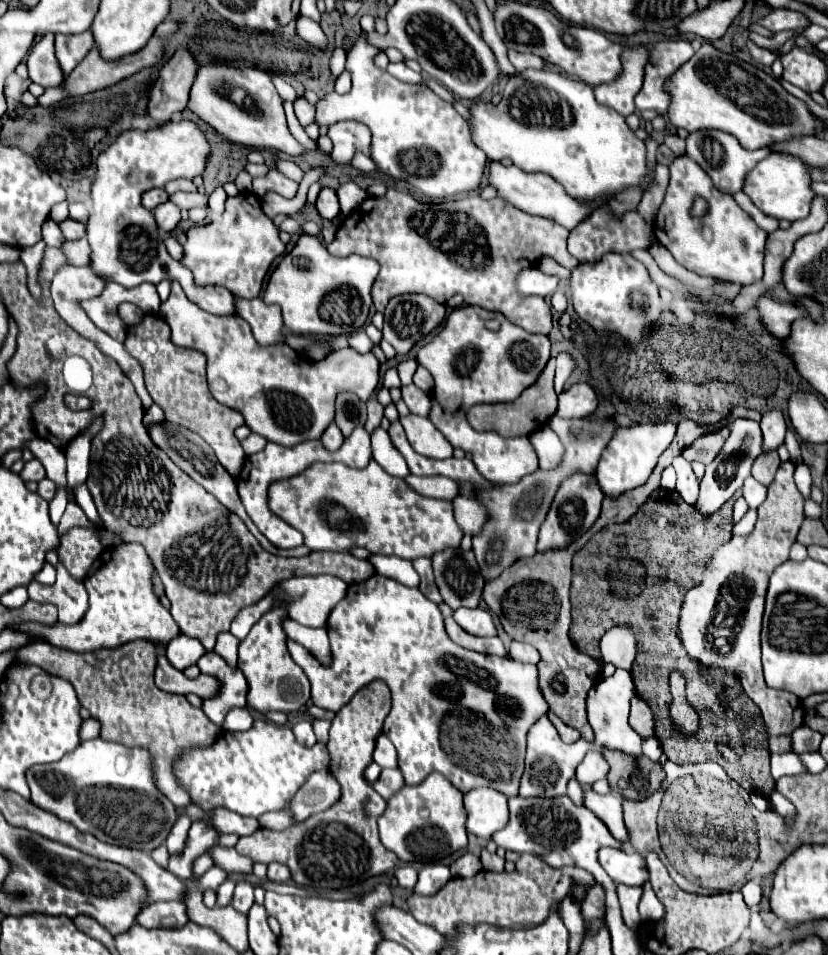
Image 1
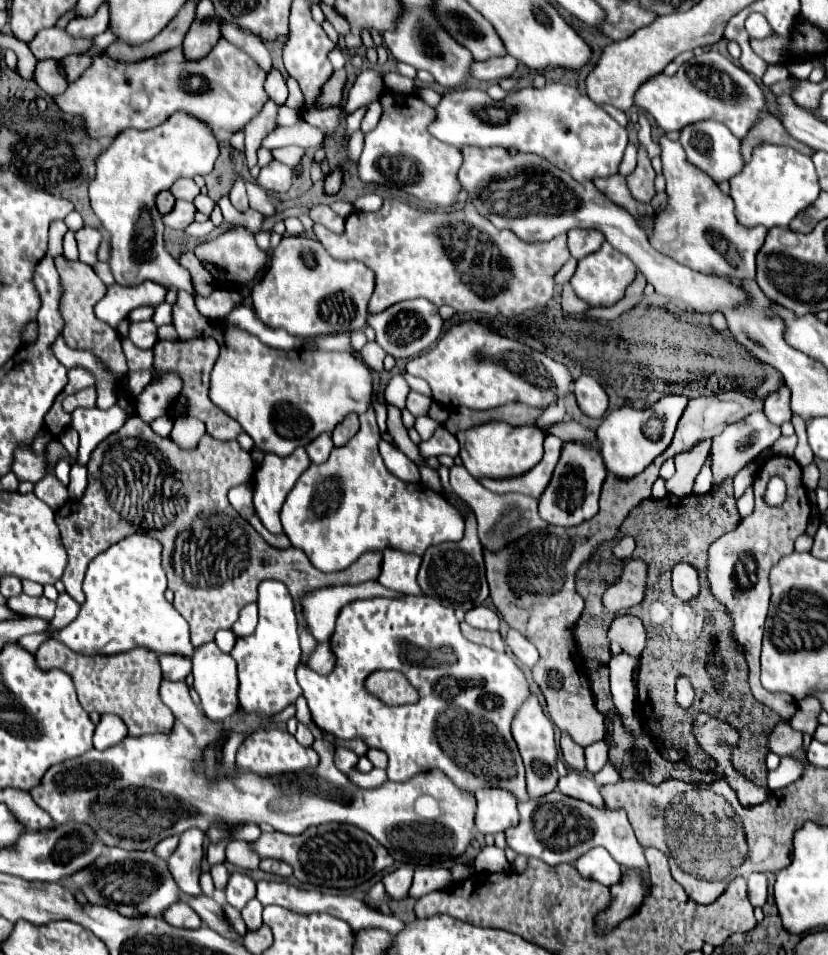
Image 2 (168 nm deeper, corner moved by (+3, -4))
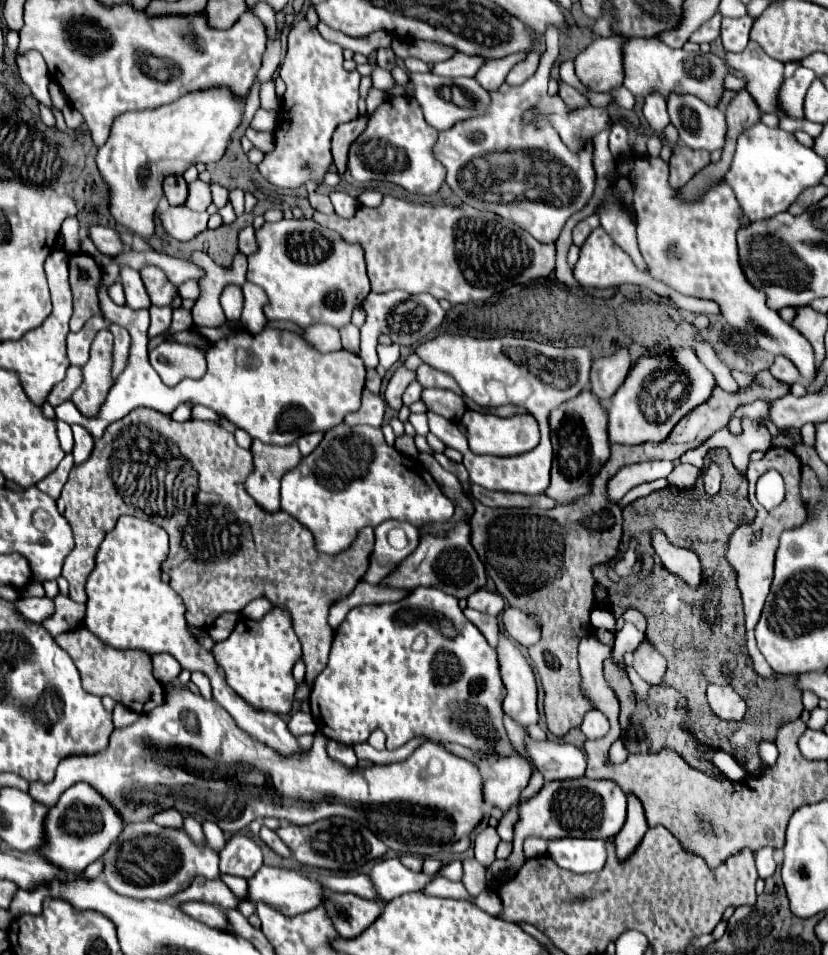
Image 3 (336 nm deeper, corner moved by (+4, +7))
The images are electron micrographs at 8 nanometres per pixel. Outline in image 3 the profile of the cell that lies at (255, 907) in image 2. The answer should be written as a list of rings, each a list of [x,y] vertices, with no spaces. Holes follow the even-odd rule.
[[[223,876],[223,882],[229,886],[229,890],[239,896],[239,898],[247,898],[247,880],[245,878],[237,878],[237,876]]]

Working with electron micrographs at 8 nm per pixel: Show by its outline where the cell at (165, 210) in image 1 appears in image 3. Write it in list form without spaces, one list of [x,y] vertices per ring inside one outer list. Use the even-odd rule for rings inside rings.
[[[195,180],[189,184],[189,194],[185,200],[185,206],[191,210],[199,210],[203,212],[207,206],[211,204],[211,192],[209,192],[209,184]]]

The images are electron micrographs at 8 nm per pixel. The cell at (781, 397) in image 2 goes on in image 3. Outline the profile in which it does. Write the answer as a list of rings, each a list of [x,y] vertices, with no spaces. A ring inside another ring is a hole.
[[[777,356],[777,358],[775,358],[775,364],[769,368],[769,372],[773,374],[773,378],[781,380],[781,382],[787,384],[787,386],[793,386],[793,384],[799,380],[797,368],[795,368],[785,356]]]

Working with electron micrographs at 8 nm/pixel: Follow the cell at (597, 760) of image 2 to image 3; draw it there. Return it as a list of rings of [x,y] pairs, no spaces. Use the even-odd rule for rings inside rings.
[[[599,710],[587,712],[587,716],[585,716],[583,724],[581,724],[581,732],[589,740],[599,740],[599,738],[603,738],[609,732],[609,722],[603,716],[603,712],[599,712]]]

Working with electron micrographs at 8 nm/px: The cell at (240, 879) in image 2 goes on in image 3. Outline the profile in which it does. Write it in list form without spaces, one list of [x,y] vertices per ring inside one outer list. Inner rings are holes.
[[[235,834],[219,854],[221,858],[221,872],[229,876],[239,876],[239,878],[253,878],[255,872],[263,864],[263,854],[257,844],[257,840],[249,836]]]

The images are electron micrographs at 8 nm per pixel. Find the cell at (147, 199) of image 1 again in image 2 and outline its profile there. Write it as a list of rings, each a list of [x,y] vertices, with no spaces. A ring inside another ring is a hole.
[[[162,191],[162,193],[158,193],[158,197],[156,197],[156,207],[158,207],[158,211],[160,211],[162,215],[170,213],[172,207],[174,207],[174,203],[176,203],[176,199],[174,199],[174,195],[172,195],[170,191]]]

